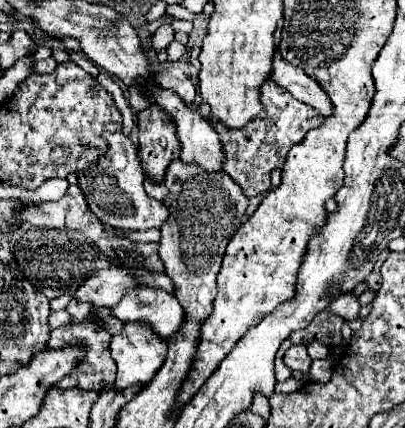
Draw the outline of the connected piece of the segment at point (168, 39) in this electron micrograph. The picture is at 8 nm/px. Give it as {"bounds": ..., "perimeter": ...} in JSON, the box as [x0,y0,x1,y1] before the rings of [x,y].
{"bounds":[151,24,175,52],"perimeter":[[[165,24],[155,34],[151,34],[151,46],[159,52],[159,50],[167,48],[173,42],[173,38],[175,38],[175,30],[169,24]]]}

